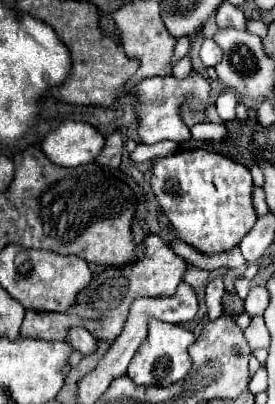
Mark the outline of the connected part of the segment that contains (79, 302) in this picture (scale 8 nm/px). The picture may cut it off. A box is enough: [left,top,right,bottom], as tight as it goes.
[20,235,188,341]

